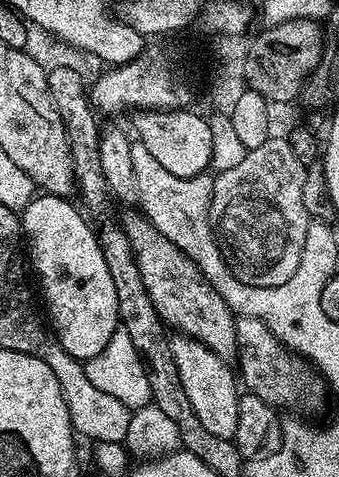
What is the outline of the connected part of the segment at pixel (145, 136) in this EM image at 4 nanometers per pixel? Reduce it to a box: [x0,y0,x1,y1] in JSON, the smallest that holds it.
[133,108,213,178]

